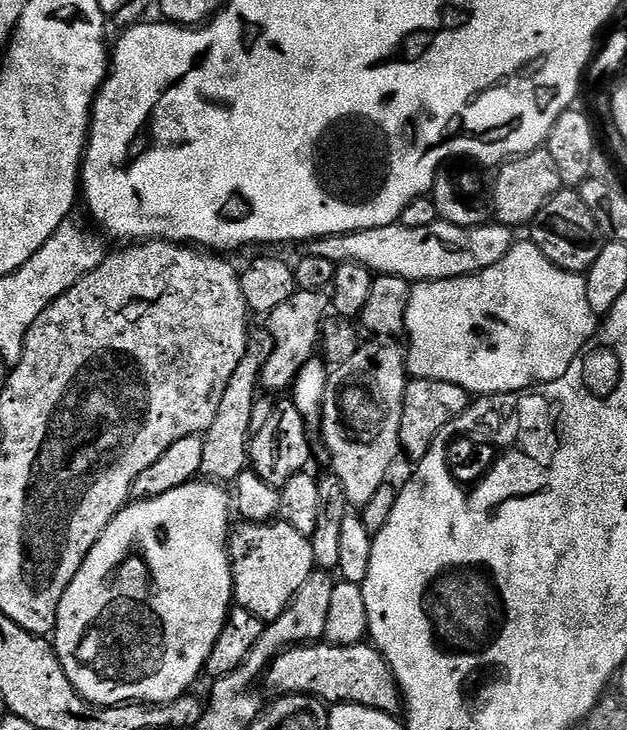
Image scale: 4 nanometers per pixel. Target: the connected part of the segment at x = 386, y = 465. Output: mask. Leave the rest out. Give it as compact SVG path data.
M372 342L376 344L361 343L357 352L346 362L342 362L341 365L333 367L328 377L328 385L325 388L325 396L323 401L323 412L320 415L319 427L324 428L324 444L328 447L328 456L332 459L331 471L342 482L342 490L346 490L346 498L349 505L353 509L360 510L366 502L370 502L370 498L373 497L378 490L378 486L389 483L390 477L388 476L392 472L392 463L396 459L401 459L402 449L400 446L400 431L402 430L402 402L404 401L404 391L408 385L410 373L406 367L406 352L403 347L400 348L396 345L396 342Z

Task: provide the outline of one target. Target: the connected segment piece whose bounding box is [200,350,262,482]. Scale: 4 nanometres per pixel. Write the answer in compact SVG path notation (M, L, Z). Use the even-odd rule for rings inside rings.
M250 350L238 362L238 370L230 377L225 392L222 393L222 402L218 406L218 415L214 422L210 422L208 431L203 433L201 473L212 482L234 482L243 472L249 471L248 446L254 432L252 415L256 412L256 392L260 387L261 353ZM208 475L208 476L207 476Z

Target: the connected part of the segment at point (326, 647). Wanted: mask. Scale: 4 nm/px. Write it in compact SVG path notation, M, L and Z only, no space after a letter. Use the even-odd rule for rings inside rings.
M327 642L290 646L268 665L262 684L263 680L277 697L293 695L299 689L301 693L315 696L329 706L361 704L389 714L399 713L402 708L400 687L386 658L368 642L350 646ZM298 686L300 688L296 688Z

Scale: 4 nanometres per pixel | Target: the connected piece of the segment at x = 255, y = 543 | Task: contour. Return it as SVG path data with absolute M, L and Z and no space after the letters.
M240 522L237 525L237 528L235 525L230 536L232 598L235 607L246 610L265 622L277 620L288 609L290 602L294 602L294 598L298 594L298 590L302 590L306 578L310 578L310 574L317 571L311 539L298 534L298 530L294 530L294 526L283 522L269 522L266 524Z

